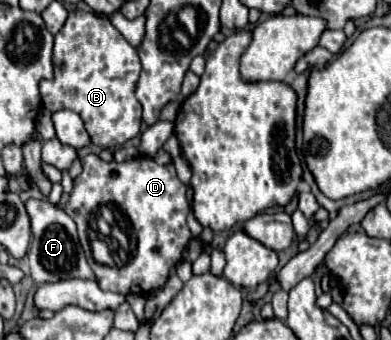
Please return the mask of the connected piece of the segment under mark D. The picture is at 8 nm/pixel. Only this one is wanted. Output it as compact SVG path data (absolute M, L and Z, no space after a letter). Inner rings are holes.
M87 155L81 159L83 171L73 181L73 193L65 205L65 213L77 223L79 239L85 249L86 257L91 269L97 275L97 283L103 291L117 291L117 293L149 293L155 287L161 287L161 283L167 281L169 271L181 260L183 251L189 243L189 227L187 227L187 215L189 215L189 201L185 197L187 185L179 181L175 167L169 165L157 165L149 157L135 157L125 163L115 161L101 161L97 155ZM105 203L115 203L125 211L125 217L129 219L133 233L137 235L135 243L135 255L129 257L129 261L122 267L101 267L92 258L89 247L89 217L91 213Z

